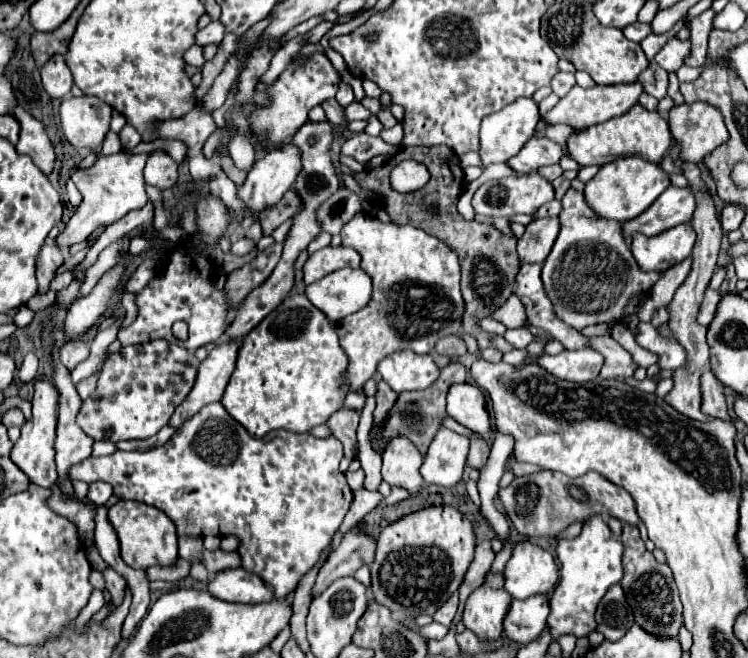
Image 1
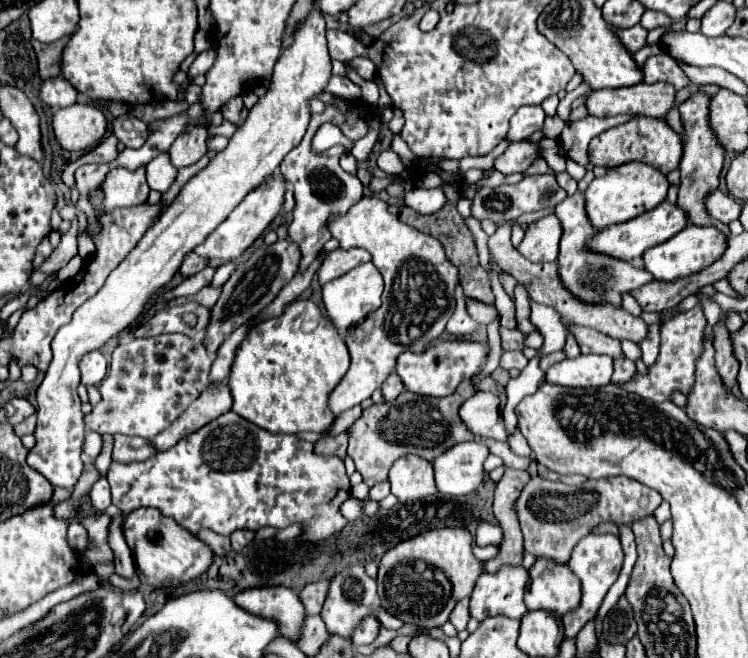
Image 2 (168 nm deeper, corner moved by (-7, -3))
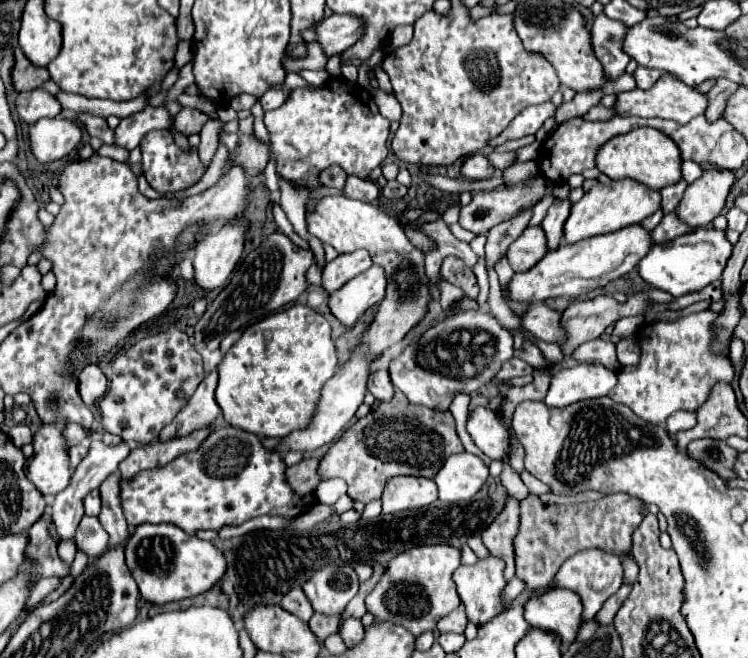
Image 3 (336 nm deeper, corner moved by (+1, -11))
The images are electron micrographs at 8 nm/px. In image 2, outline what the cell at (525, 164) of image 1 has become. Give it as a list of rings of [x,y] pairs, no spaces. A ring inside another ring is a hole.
[[[528,141],[510,143],[510,147],[494,161],[494,169],[500,173],[522,173],[538,157],[540,157],[540,149],[536,143],[528,143]]]

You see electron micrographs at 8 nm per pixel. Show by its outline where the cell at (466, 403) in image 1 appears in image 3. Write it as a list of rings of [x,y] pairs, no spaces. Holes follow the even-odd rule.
[[[476,407],[466,421],[466,431],[470,433],[476,447],[490,459],[502,459],[508,451],[510,433],[498,421],[496,413],[488,407]]]

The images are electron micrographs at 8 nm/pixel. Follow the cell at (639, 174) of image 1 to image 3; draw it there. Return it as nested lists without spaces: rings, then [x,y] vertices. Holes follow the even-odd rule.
[[[620,179],[620,181],[612,181],[610,185],[596,183],[590,191],[584,193],[584,197],[578,203],[572,205],[572,213],[564,225],[564,241],[576,243],[580,239],[618,231],[622,227],[640,223],[642,219],[652,215],[658,207],[660,207],[660,191],[654,191],[640,181]]]

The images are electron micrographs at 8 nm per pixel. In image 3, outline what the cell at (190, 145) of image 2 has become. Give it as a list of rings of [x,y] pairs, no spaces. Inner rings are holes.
[[[184,107],[176,117],[174,117],[174,127],[178,133],[190,137],[200,133],[204,123],[208,121],[208,115],[204,115],[200,109],[188,109]]]

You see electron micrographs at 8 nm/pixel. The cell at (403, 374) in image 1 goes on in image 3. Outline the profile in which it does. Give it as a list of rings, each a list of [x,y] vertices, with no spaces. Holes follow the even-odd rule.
[[[466,311],[466,313],[448,315],[444,321],[430,327],[416,345],[406,347],[398,357],[390,361],[388,371],[390,371],[390,379],[394,387],[400,389],[410,403],[424,405],[436,411],[446,411],[458,393],[474,393],[478,387],[488,383],[500,371],[502,363],[512,357],[512,351],[514,347],[512,347],[510,331],[500,327],[498,321],[490,313]]]

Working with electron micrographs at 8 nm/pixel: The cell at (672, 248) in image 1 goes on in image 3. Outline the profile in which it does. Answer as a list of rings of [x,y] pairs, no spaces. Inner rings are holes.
[[[700,229],[688,235],[680,235],[668,243],[654,245],[648,251],[648,255],[640,261],[638,273],[650,287],[668,291],[672,297],[680,297],[688,291],[698,291],[708,283],[720,279],[730,253],[732,253],[732,245],[726,241],[724,231]]]

